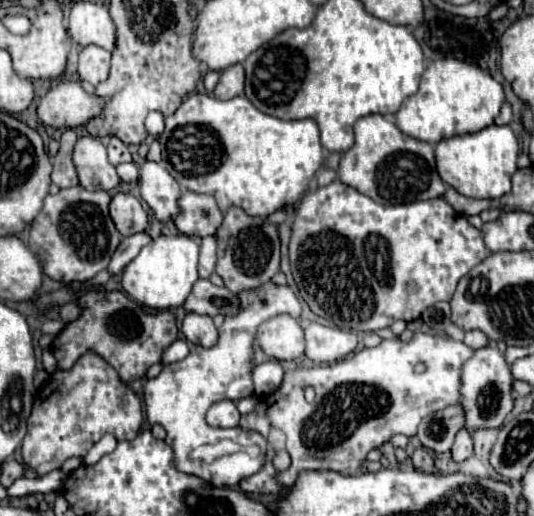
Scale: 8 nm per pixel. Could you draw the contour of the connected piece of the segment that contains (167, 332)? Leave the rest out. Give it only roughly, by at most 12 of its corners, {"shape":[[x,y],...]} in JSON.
{"shape":[[88,291],[52,343],[58,369],[94,351],[124,383],[178,339],[170,311]]}

